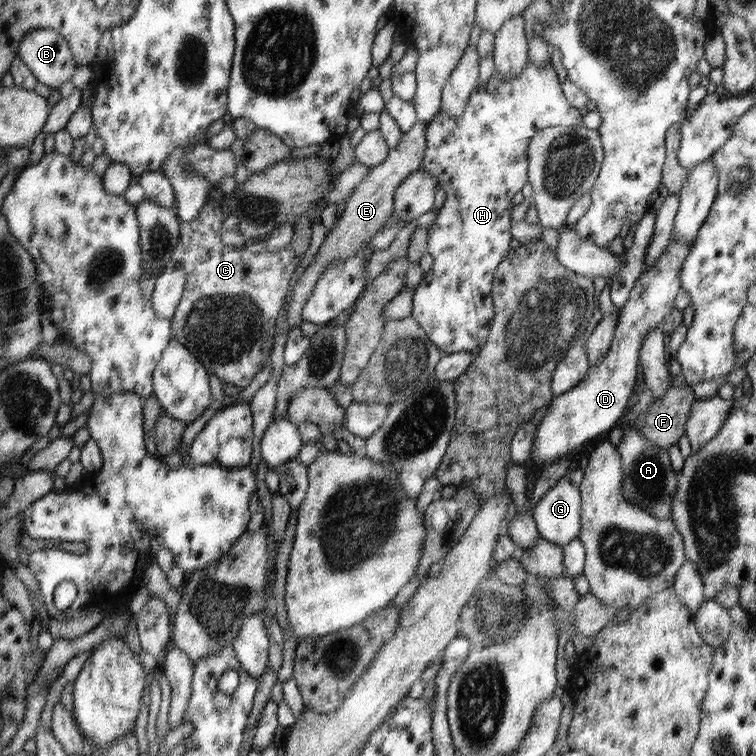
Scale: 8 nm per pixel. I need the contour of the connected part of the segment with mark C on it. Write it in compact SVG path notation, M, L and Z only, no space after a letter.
M208 202L201 215L192 222L180 222L178 243L172 250L172 260L186 271L186 282L176 312L171 319L174 340L188 347L207 369L223 384L246 388L258 374L262 362L273 352L277 336L276 318L284 307L290 279L302 255L292 252L292 246L280 252L246 252L243 248L224 246L218 232L222 228L222 210Z

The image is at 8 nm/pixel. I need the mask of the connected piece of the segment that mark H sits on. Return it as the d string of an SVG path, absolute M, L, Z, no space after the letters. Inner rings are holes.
M549 57L549 62L544 68L538 68L533 65L531 60L527 64L527 68L523 70L522 74L519 74L512 80L502 80L499 77L499 72L494 70L486 87L479 84L475 91L470 95L468 102L466 103L465 111L462 113L461 118L453 118L439 111L436 117L428 122L427 126L427 152L421 171L430 174L434 180L436 180L438 189L443 189L446 193L446 197L440 210L436 210L436 220L434 224L428 227L428 254L432 256L433 265L430 272L425 273L422 282L414 289L413 304L414 308L411 313L411 317L416 318L421 327L426 330L426 334L429 334L429 338L433 340L436 345L441 349L444 354L452 354L460 351L471 352L472 354L478 354L482 346L485 345L490 332L490 322L494 319L494 306L492 298L492 281L496 280L497 269L500 268L502 260L508 257L508 250L510 250L510 214L512 214L512 200L514 196L522 190L522 186L529 182L529 148L528 142L532 141L532 138L539 132L550 126L577 126L581 124L584 112L577 108L572 108L568 104L568 100L564 98L562 90L560 90L560 78L556 76L556 70L552 67L552 62Z

